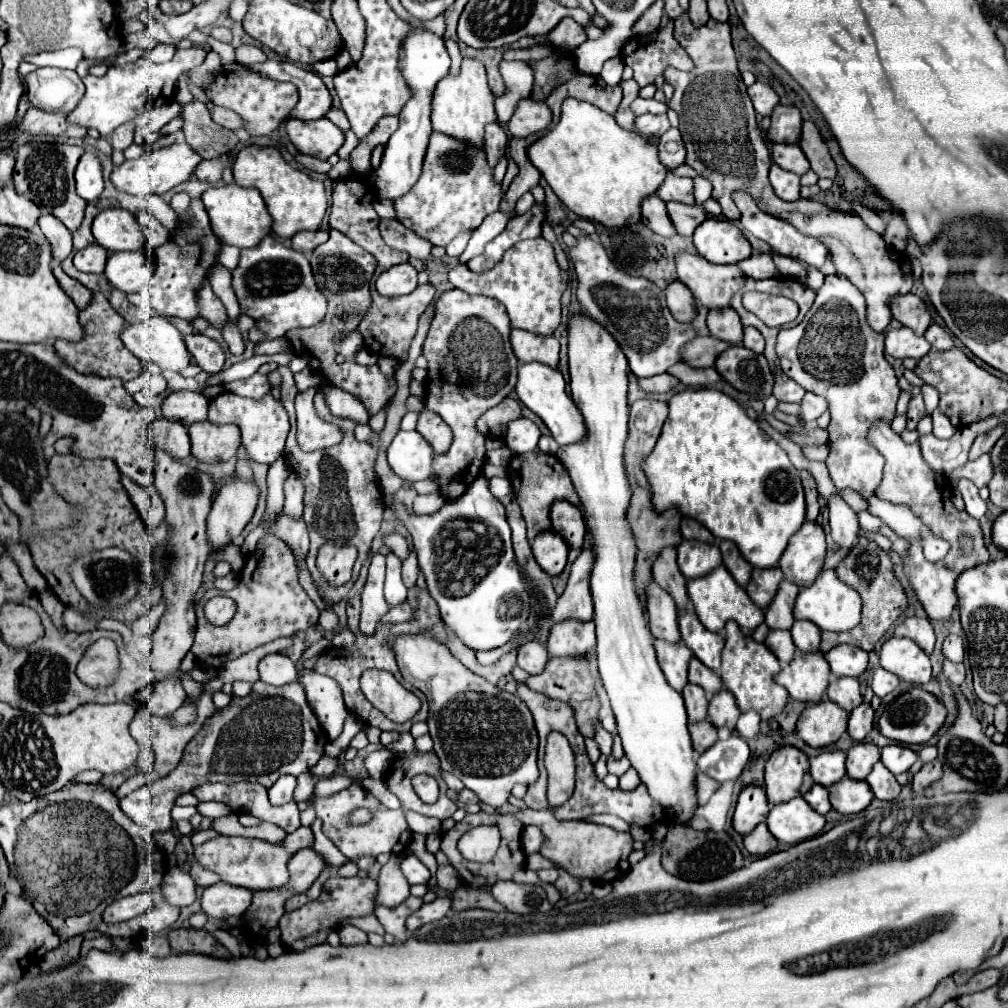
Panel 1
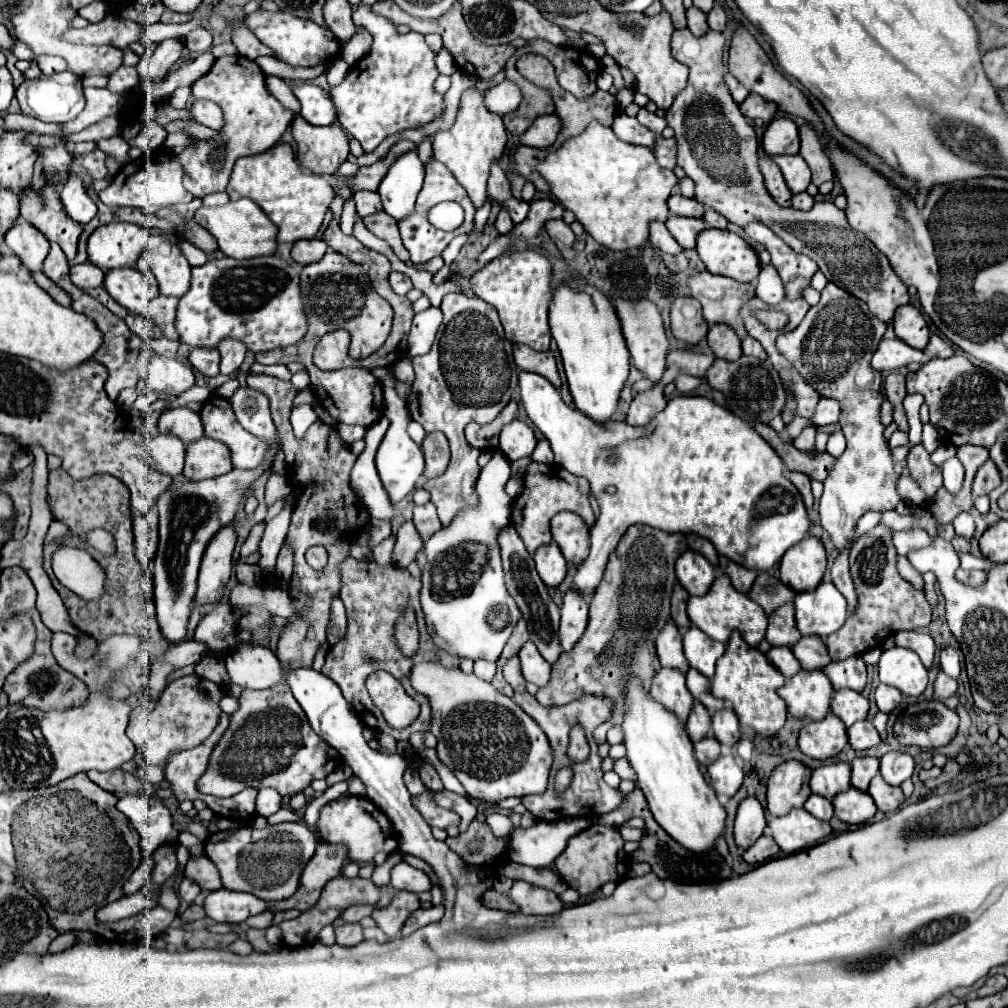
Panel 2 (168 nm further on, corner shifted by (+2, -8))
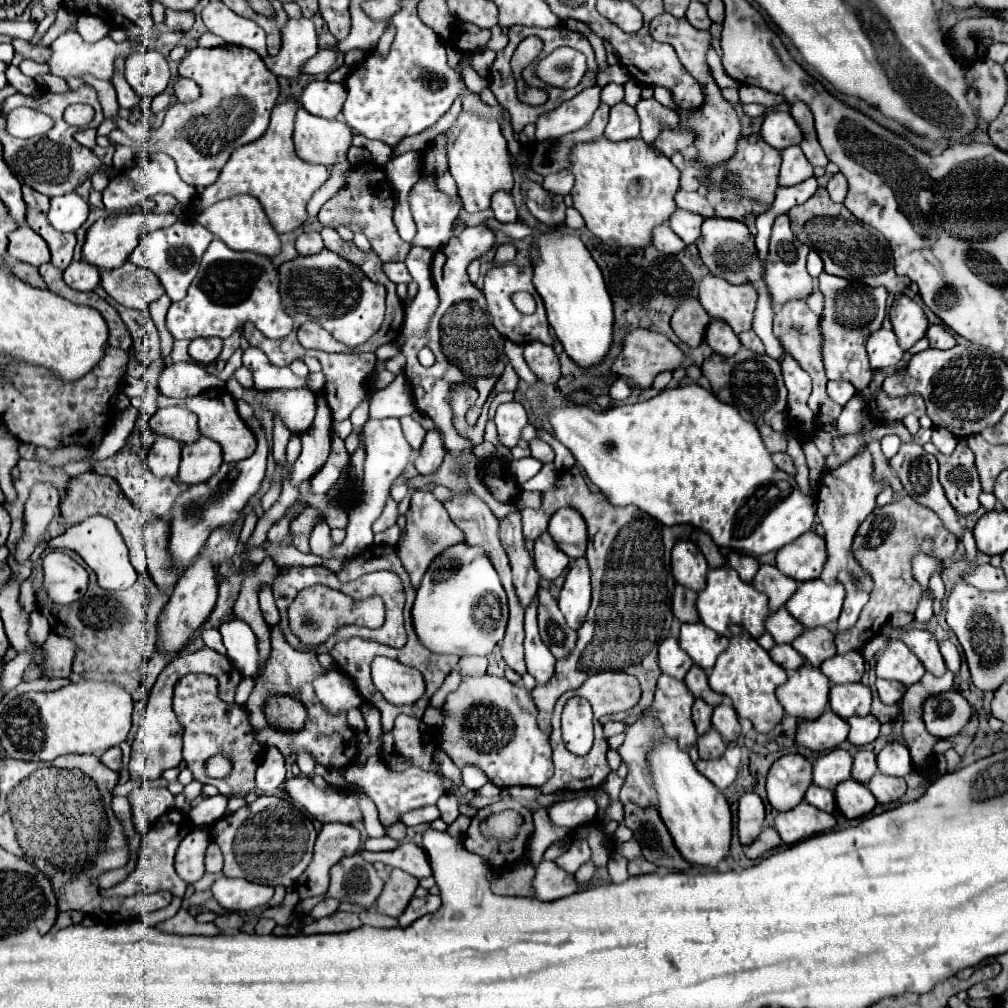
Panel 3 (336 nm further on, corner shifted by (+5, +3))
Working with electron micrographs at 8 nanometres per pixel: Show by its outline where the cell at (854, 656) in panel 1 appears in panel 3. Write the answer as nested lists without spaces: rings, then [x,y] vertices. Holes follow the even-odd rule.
[[[857,650],[847,652],[847,654],[837,654],[825,660],[819,666],[819,670],[831,680],[831,684],[859,682],[863,676],[863,656]]]

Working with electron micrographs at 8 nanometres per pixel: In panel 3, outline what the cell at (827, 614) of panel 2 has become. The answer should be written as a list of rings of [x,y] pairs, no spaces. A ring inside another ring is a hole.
[[[817,578],[811,582],[803,582],[785,608],[805,628],[829,626],[839,618],[843,598],[845,598],[845,588],[841,584],[827,586],[823,584],[823,580]]]

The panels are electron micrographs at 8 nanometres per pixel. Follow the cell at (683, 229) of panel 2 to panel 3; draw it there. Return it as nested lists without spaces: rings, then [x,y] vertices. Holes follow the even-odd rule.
[[[677,210],[673,214],[673,218],[669,220],[671,230],[685,242],[685,244],[695,244],[701,236],[701,224],[703,218],[699,214],[691,214],[691,212],[683,212]]]

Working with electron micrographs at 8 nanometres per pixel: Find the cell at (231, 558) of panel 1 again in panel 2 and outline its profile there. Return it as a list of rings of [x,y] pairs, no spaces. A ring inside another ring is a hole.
[[[261,522],[256,524],[252,528],[247,540],[241,547],[240,557],[247,557],[250,555],[250,553],[254,553],[255,551],[258,550],[259,543],[263,537],[265,527],[266,527],[265,522]]]

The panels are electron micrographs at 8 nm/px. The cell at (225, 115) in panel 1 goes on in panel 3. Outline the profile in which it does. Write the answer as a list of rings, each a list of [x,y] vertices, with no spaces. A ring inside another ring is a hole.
[[[179,76],[175,80],[175,84],[173,84],[173,96],[177,98],[177,102],[191,102],[191,100],[195,100],[199,96],[199,92],[201,92],[199,86],[189,78]]]

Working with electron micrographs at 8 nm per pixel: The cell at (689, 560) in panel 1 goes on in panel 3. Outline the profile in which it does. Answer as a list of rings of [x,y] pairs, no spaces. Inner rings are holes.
[[[677,542],[671,552],[671,570],[675,580],[695,592],[701,592],[707,584],[707,560],[693,542]]]

